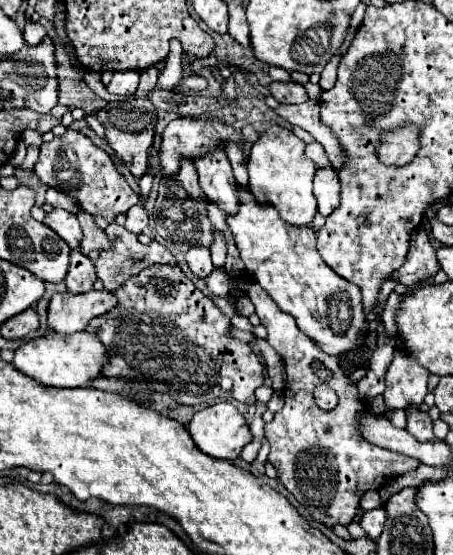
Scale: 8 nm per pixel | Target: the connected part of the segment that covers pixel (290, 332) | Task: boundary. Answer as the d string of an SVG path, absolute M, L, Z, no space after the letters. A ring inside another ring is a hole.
M248 274L238 278L242 284L242 292L252 300L260 322L268 330L268 344L284 358L286 362L286 388L284 388L284 408L274 414L274 420L268 422L266 438L270 442L268 462L278 470L280 482L286 490L300 502L306 504L308 512L314 520L334 526L346 526L354 516L360 504L360 498L368 490L380 490L380 484L386 480L398 478L402 474L414 472L420 462L416 458L404 458L402 454L392 454L380 446L372 446L372 442L360 438L360 428L356 426L356 418L360 418L366 410L366 404L358 398L356 382L344 372L342 358L324 354L304 332L298 330L296 320L284 314L272 298L268 298L266 290L252 282ZM314 362L320 362L326 370L332 372L330 380L322 380L314 372ZM320 384L328 384L338 394L338 406L332 410L318 408L314 400L314 390Z

